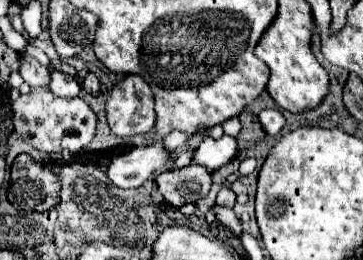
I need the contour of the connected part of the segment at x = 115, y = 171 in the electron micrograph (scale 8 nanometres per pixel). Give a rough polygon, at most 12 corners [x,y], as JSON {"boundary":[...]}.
{"boundary":[[164,143],[112,157],[106,175],[116,187],[136,189],[162,169]]}

